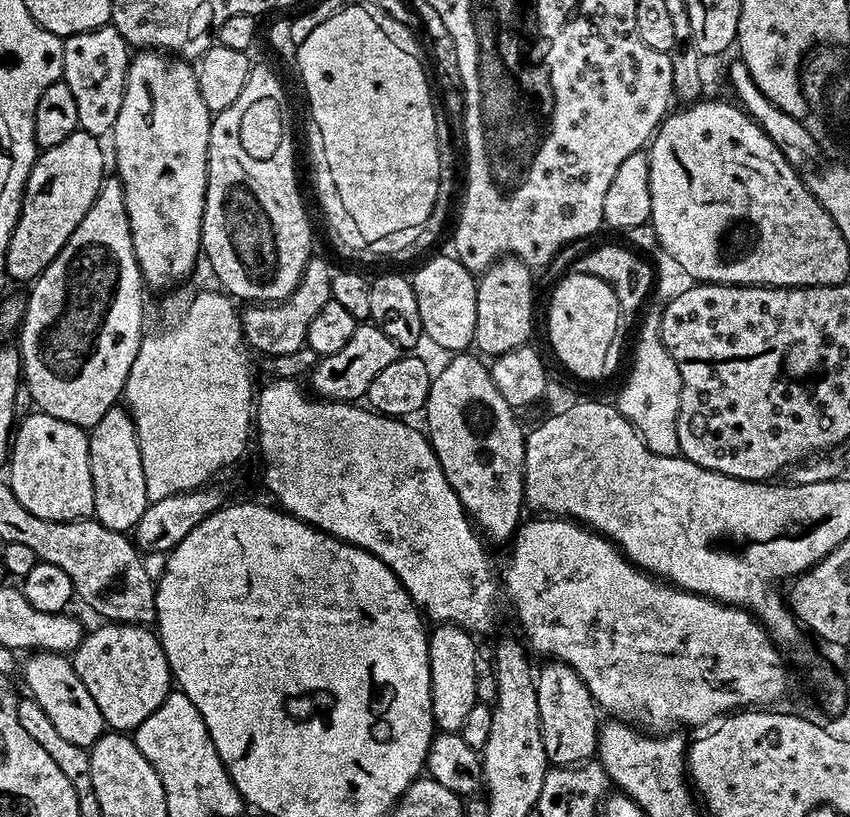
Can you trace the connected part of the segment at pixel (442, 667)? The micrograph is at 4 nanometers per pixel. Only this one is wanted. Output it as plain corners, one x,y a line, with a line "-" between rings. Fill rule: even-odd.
443,622
428,632
428,661
430,662
430,698
432,699
432,717
440,732
459,732
466,722
467,715
476,703
476,661
477,641
473,633
457,624

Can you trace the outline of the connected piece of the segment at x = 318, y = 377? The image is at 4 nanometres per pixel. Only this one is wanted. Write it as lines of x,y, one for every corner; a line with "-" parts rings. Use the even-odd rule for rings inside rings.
371,322
357,323
354,330
354,338
338,350
338,354
319,357
316,365
311,368
310,378
312,378
311,391
317,397
329,402
343,400
345,402
356,402
367,397
370,382
374,382
374,374
380,373
390,362
394,362
402,355
402,350
375,324

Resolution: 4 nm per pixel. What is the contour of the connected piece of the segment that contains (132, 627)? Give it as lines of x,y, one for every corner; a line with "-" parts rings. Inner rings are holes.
101,623
101,628
89,631
71,657
72,669
82,678
82,686
90,690
94,706
102,710
109,729
131,733
173,691
172,671
160,645
160,637
151,627
142,624

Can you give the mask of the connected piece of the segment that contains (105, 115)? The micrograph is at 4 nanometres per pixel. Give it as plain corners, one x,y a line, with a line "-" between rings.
111,26
95,28
63,37
63,82
74,93
78,109
79,131
97,138
111,137
118,110
122,110
122,94
126,90
126,74
130,59
130,45

